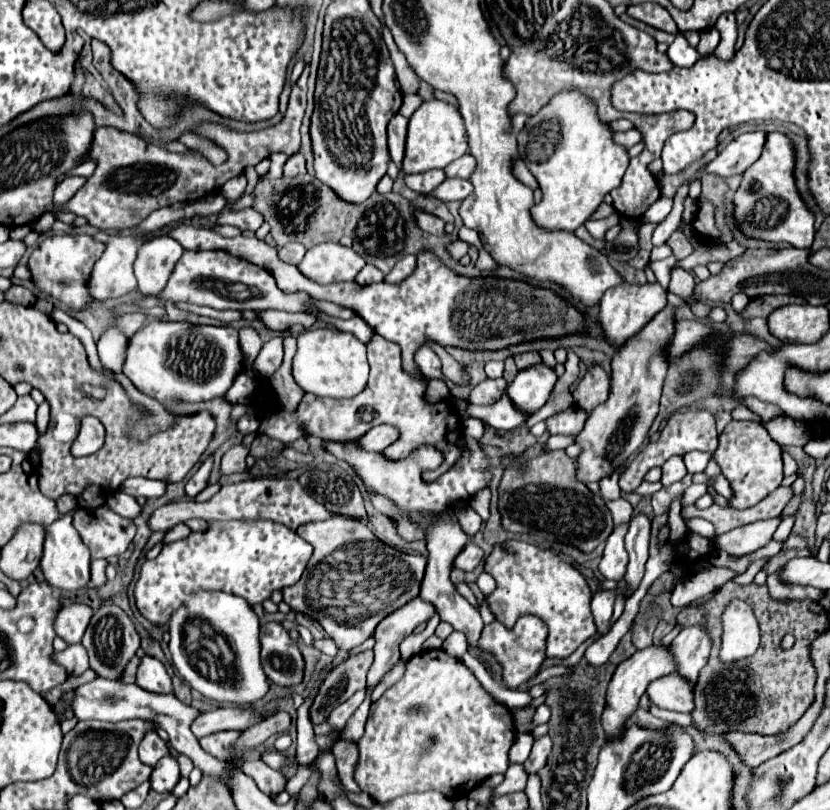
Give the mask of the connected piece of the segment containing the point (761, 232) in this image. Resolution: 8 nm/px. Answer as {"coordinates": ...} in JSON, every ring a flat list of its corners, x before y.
{"coordinates":[[770,132,762,156,744,172,742,186,736,190,736,222,750,238,768,242,788,242,794,248,810,248,814,242,814,214,802,200,794,178,794,142,782,132]]}

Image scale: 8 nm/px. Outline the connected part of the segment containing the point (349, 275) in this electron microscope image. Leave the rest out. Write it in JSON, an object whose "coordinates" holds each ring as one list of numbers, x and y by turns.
{"coordinates":[[324,242,306,252,304,260,298,264,298,270,318,284,332,284,354,280,364,264,362,256,358,256,352,248]]}

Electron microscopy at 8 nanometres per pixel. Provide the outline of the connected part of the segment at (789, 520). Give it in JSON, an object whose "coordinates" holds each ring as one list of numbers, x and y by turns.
{"coordinates":[[792,516,784,517,773,535,773,540,785,542,794,525,794,518]]}

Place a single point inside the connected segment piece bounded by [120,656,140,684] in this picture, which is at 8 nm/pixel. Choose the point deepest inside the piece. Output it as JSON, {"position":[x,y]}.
{"position":[129,676]}

